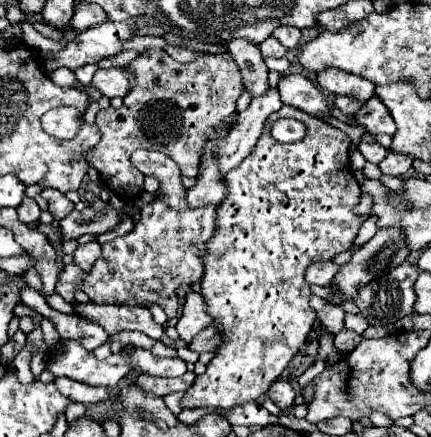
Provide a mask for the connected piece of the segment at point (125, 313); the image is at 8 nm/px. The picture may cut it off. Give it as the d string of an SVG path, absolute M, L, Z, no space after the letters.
M90 302L76 304L76 312L94 318L110 336L120 330L140 330L154 340L162 340L164 336L164 326L156 324L144 306L98 306Z

